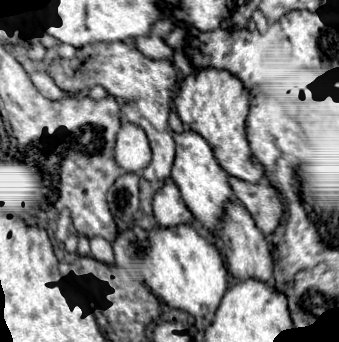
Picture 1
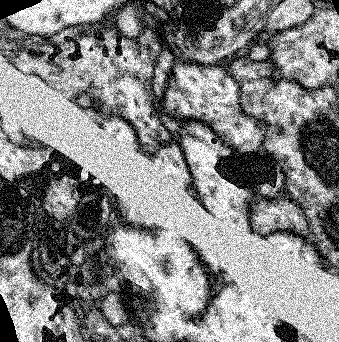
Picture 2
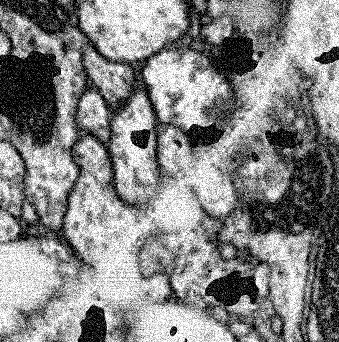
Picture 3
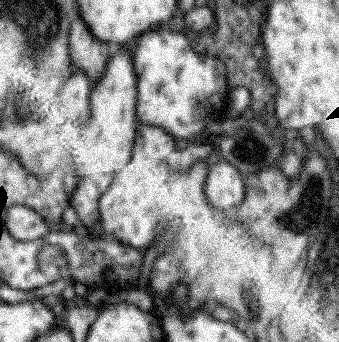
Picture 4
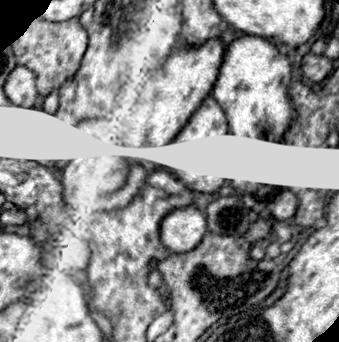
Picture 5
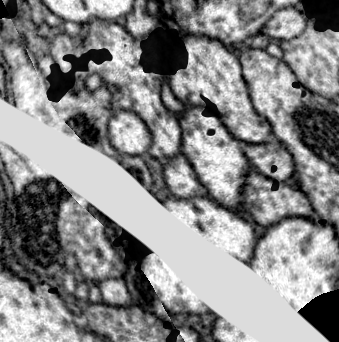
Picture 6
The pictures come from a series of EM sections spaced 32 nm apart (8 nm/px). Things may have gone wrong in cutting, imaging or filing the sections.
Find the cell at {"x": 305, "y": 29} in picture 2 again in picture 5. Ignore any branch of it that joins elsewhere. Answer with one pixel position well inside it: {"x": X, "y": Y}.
{"x": 55, "y": 53}

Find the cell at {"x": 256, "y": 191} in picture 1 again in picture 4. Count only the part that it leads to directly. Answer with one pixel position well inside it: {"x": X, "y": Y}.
{"x": 76, "y": 90}

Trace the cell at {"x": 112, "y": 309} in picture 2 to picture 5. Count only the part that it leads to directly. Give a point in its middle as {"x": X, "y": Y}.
{"x": 283, "y": 206}

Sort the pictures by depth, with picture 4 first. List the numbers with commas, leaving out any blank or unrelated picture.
4, 2, 5, 3, 6, 1

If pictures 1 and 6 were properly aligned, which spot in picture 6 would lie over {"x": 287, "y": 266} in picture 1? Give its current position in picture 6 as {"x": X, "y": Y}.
{"x": 321, "y": 195}

